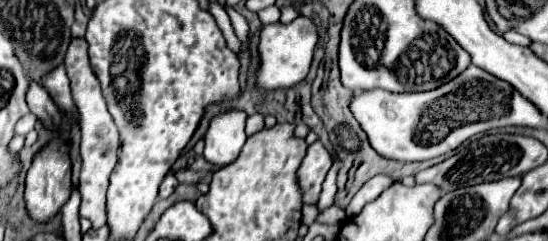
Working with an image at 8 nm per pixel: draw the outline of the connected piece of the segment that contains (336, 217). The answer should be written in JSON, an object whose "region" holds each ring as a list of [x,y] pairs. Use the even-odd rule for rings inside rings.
{"region":[[[331,205],[317,215],[317,223],[323,223],[323,225],[341,225],[345,223],[345,219],[347,219],[345,211],[339,209],[337,205]]]}

